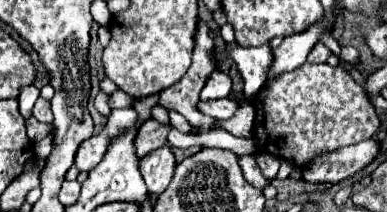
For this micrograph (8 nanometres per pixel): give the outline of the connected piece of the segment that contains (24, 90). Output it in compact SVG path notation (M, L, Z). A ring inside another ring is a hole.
M22 86L22 88L20 88L18 102L20 102L20 114L22 114L24 118L30 116L32 106L34 106L34 102L38 100L38 96L40 96L40 90L38 90L36 86Z

